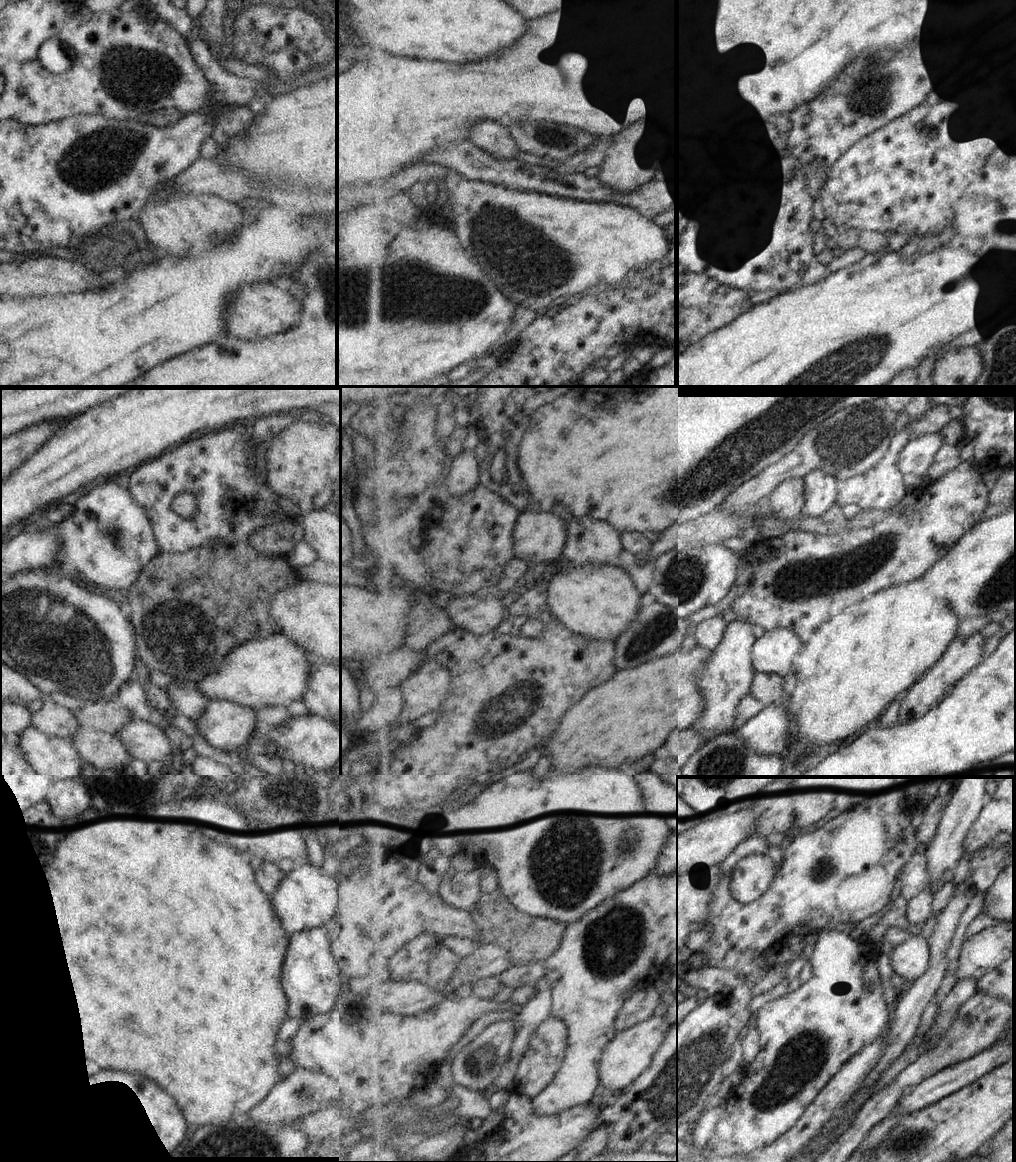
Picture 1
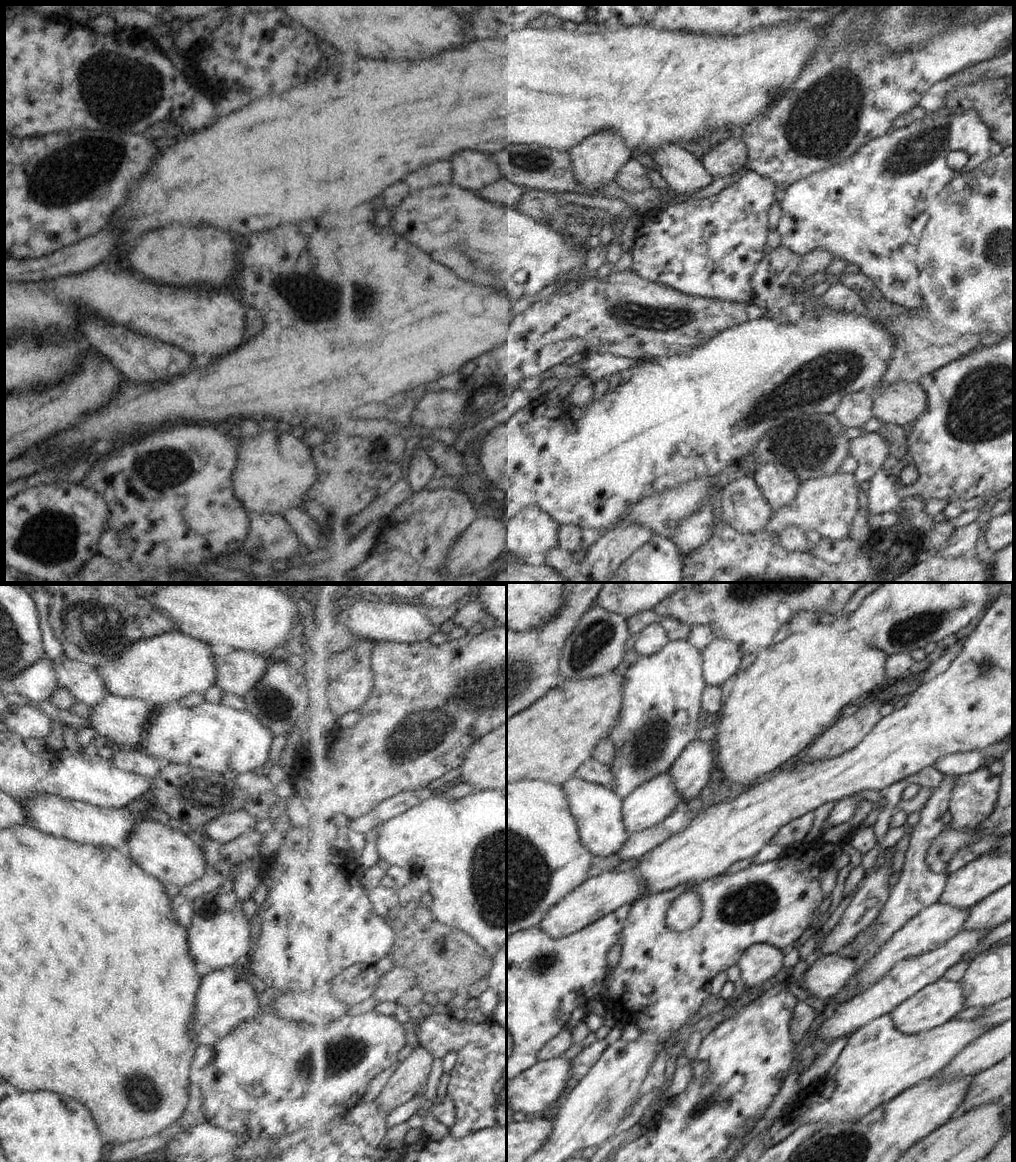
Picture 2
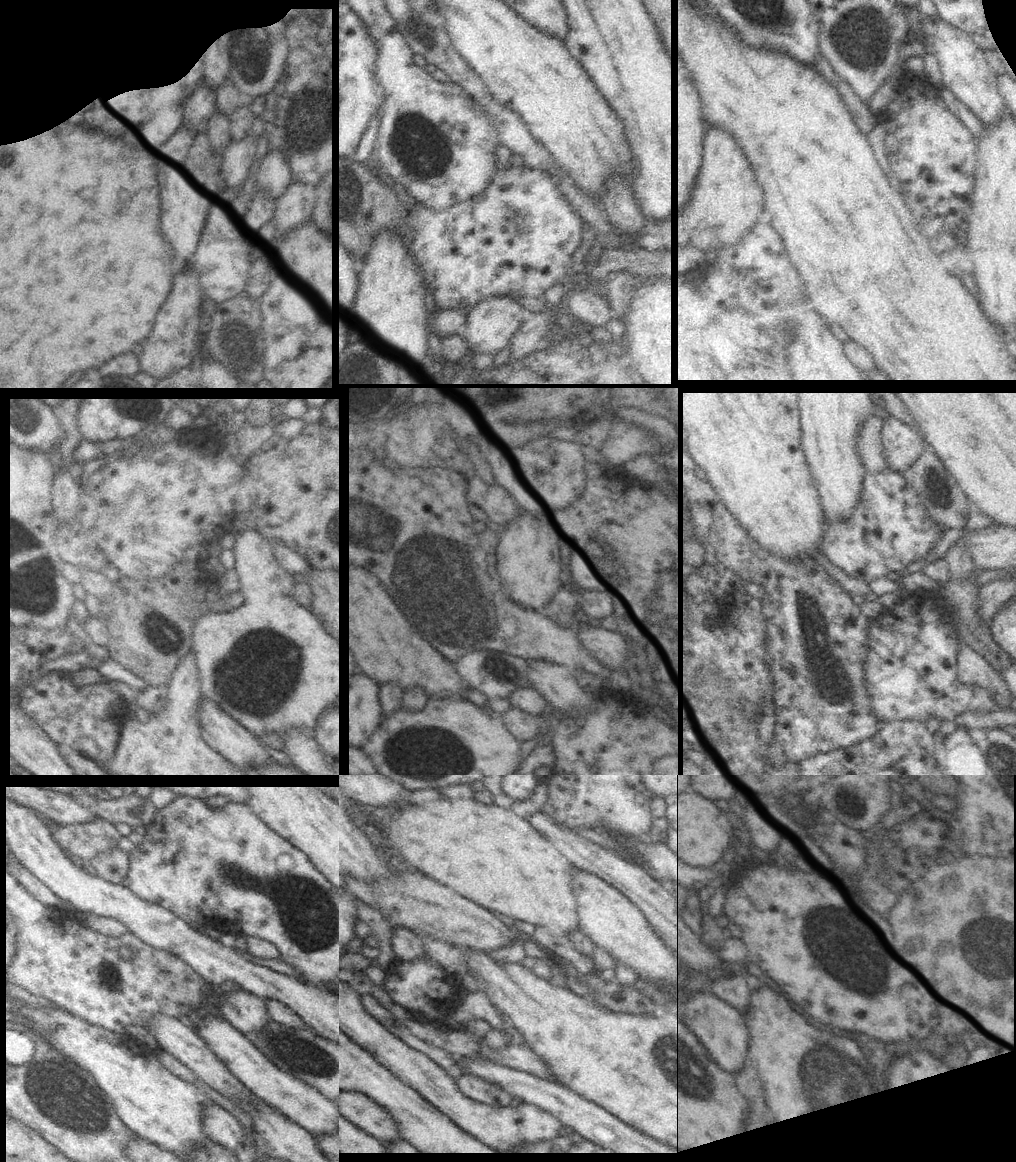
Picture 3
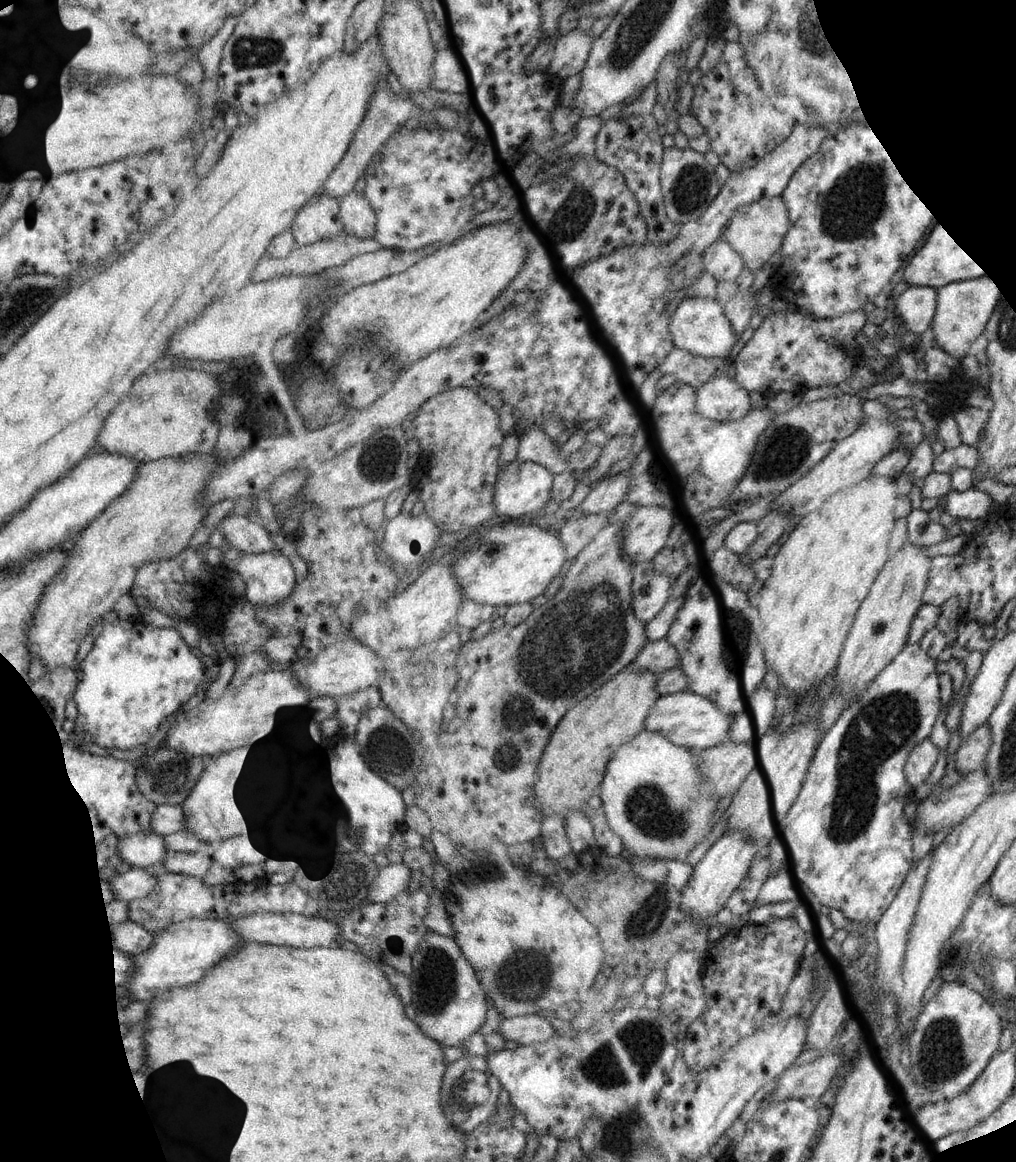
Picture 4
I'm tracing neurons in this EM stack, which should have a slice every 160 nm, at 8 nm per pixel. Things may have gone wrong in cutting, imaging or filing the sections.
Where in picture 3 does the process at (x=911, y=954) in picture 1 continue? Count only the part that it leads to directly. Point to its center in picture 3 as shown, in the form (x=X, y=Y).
(x=249, y=1014)

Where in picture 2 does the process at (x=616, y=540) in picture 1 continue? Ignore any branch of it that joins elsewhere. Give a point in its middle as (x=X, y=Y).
(x=531, y=533)

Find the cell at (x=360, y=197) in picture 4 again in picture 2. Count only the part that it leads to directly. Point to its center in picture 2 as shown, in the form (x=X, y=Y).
(x=473, y=171)

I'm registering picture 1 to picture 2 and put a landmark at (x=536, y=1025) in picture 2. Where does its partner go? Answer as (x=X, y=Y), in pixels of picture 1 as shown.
(x=601, y=1001)

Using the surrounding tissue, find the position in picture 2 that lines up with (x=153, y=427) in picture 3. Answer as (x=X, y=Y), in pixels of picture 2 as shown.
(x=231, y=904)

